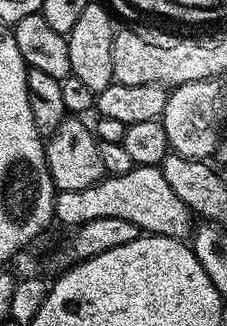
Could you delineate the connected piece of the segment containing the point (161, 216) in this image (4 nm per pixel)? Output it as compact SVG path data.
M141 164L129 170L129 174L120 176L104 175L91 186L83 190L56 191L54 219L63 224L78 226L93 222L97 218L125 218L133 222L140 233L153 236L173 236L187 238L193 232L193 213L177 198L173 186L165 182L165 176L153 164Z

